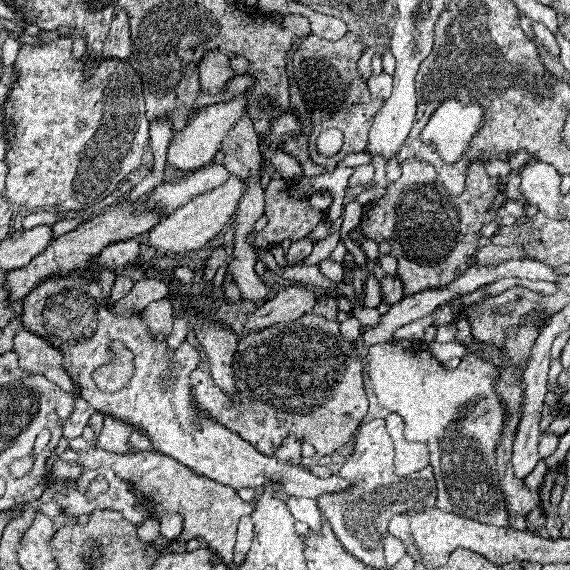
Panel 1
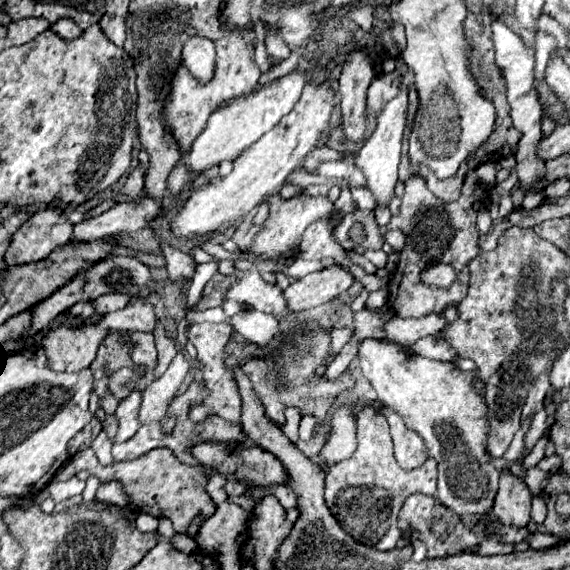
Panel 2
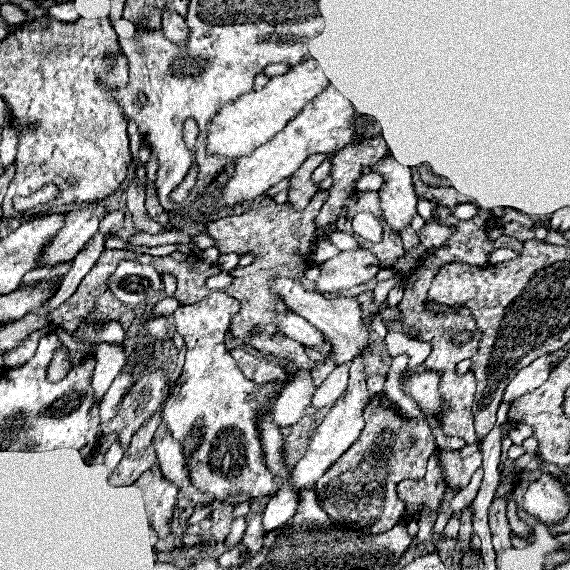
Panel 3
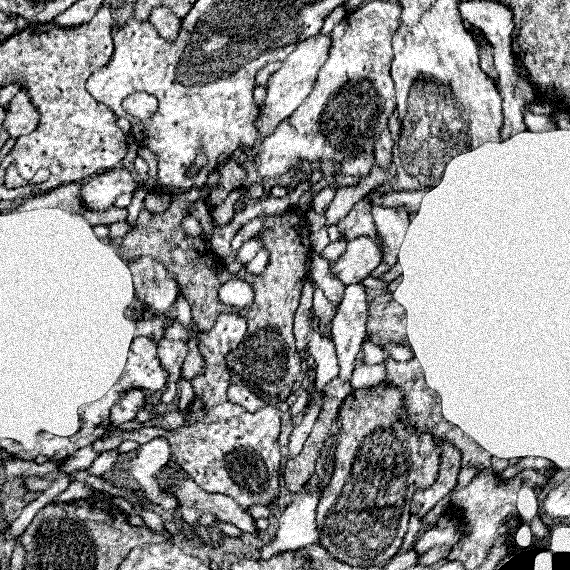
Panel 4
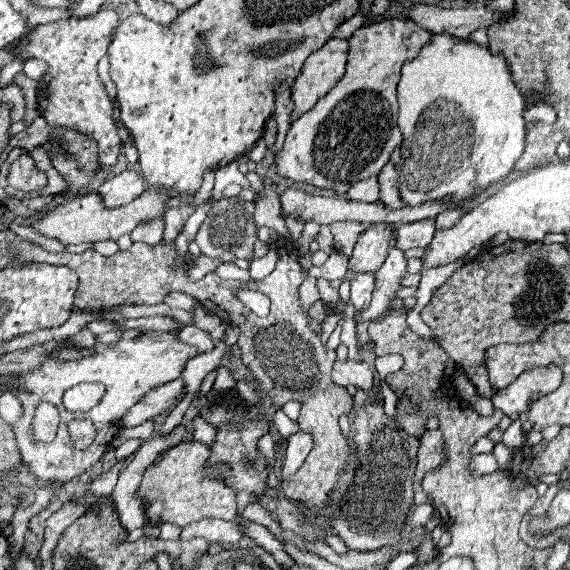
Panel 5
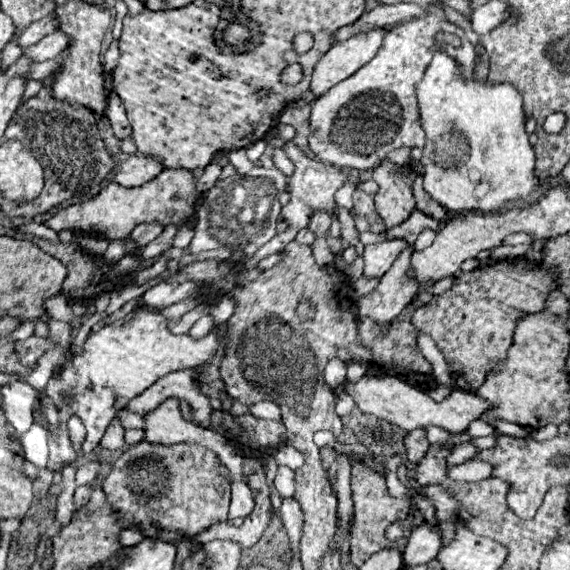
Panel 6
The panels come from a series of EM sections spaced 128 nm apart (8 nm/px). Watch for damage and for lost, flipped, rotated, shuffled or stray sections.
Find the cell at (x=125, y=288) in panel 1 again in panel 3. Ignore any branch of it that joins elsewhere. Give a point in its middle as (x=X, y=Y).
(x=21, y=357)

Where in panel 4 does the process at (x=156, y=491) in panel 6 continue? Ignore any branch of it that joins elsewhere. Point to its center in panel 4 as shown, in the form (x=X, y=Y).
(x=196, y=501)

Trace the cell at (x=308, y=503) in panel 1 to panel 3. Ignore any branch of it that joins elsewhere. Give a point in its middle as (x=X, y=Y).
(x=209, y=393)

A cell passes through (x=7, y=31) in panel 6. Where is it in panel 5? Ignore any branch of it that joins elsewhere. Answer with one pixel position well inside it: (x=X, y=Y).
(x=13, y=94)

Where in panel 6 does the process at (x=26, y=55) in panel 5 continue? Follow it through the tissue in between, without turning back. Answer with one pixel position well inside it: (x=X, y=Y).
(x=81, y=82)

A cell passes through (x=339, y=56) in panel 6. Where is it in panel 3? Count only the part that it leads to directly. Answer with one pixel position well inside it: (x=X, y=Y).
(x=255, y=120)

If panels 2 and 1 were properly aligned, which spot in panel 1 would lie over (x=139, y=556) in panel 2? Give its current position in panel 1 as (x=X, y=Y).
(x=139, y=562)

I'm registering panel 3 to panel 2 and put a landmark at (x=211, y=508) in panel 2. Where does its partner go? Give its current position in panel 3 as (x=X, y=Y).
(x=197, y=519)

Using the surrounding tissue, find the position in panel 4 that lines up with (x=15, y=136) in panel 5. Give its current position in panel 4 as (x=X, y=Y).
(x=14, y=128)

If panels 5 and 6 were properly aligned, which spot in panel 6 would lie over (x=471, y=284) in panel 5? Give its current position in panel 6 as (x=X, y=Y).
(x=468, y=288)

